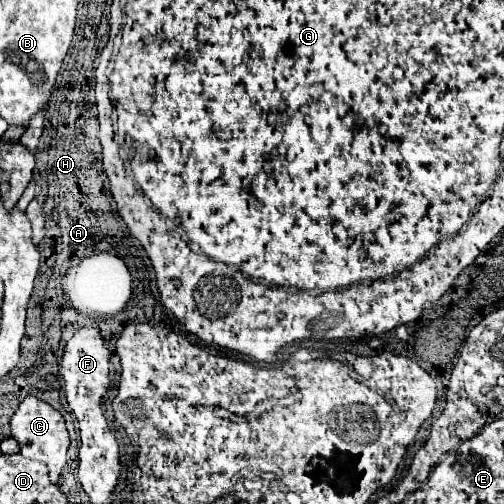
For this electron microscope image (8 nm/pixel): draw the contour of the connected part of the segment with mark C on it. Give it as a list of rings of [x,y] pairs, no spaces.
[[[28,396],[28,398],[24,398],[24,402],[18,406],[16,414],[12,416],[10,428],[12,428],[12,438],[16,438],[20,444],[20,454],[24,458],[44,462],[50,470],[50,480],[56,484],[62,474],[62,468],[66,464],[66,452],[68,452],[68,444],[70,444],[62,414],[58,410],[54,410],[50,404],[34,398],[34,396]]]

